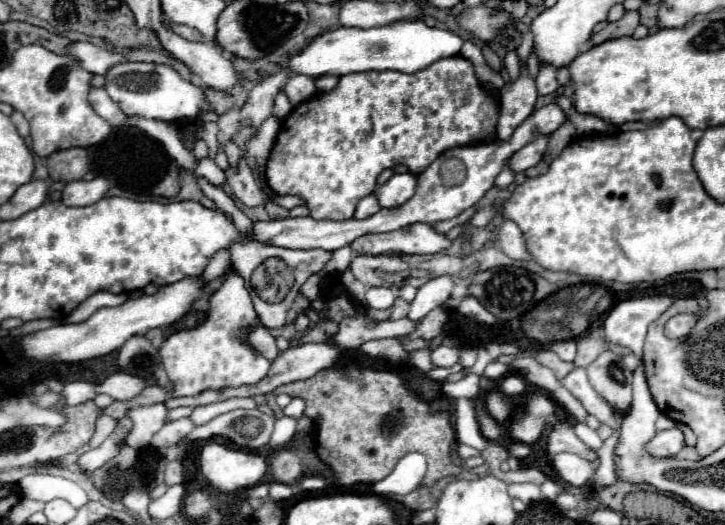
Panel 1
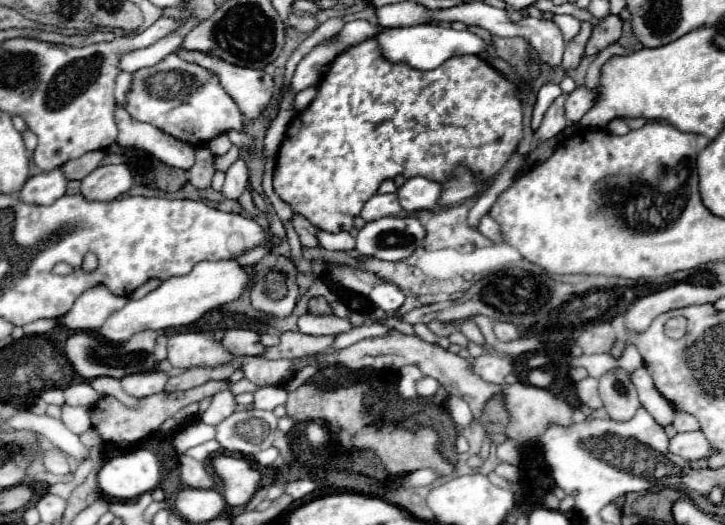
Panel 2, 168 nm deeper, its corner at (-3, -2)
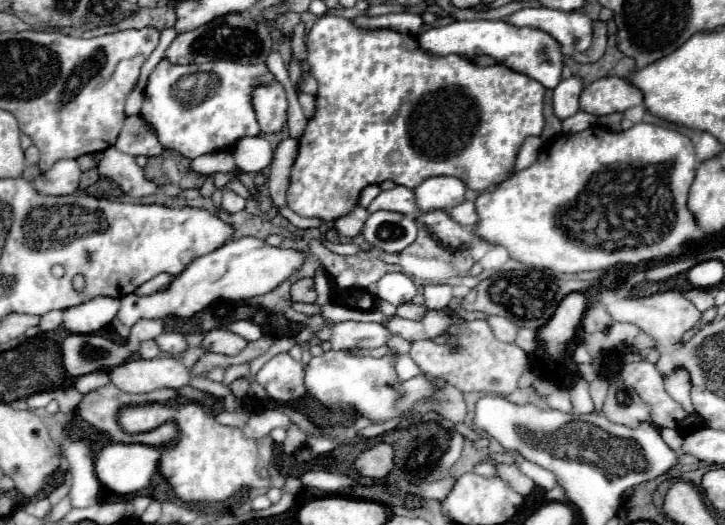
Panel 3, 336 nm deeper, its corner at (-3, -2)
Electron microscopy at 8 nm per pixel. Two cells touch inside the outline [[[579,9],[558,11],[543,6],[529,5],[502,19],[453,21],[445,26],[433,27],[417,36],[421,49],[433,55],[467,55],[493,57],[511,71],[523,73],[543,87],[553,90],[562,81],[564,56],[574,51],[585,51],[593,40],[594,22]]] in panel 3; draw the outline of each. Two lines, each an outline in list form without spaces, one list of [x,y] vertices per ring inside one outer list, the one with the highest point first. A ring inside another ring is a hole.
[[[529,5],[504,20],[517,24],[517,27],[541,28],[541,31],[548,32],[560,43],[566,56],[570,56],[574,51],[585,51],[593,40],[593,19],[583,12],[579,9],[558,11]]]
[[[477,19],[471,21],[453,21],[445,26],[433,27],[417,36],[421,49],[433,55],[467,55],[476,57],[487,55],[493,57],[500,65],[511,71],[523,73],[543,87],[553,90],[562,81],[564,52],[560,43],[541,28],[531,26],[517,27],[502,19]]]

